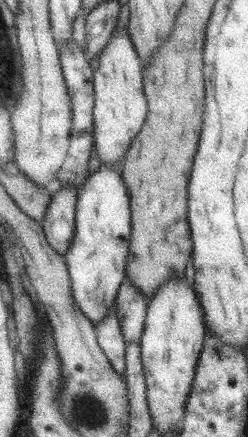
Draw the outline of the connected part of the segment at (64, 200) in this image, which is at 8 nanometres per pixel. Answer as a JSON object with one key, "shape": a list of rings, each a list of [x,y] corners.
{"shape":[[[61,186],[52,196],[41,224],[49,245],[63,255],[75,237],[77,194],[81,187]]]}

